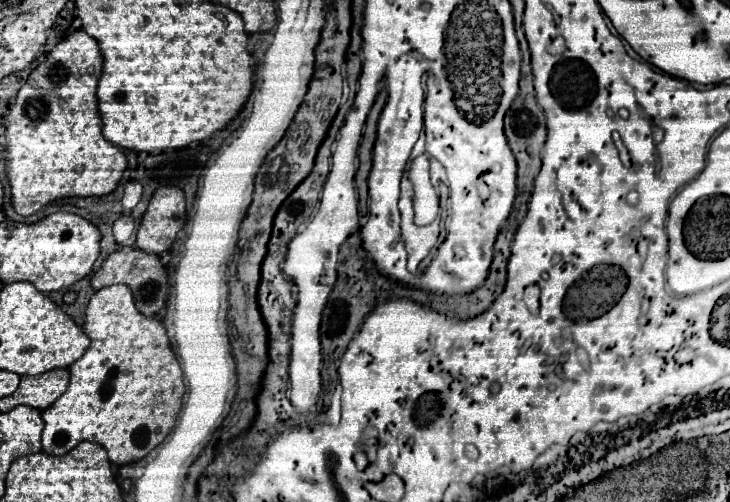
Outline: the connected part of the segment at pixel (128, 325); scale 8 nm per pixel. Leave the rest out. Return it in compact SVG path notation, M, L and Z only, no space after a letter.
M114 284L114 286L108 286L104 290L98 290L92 298L90 298L90 304L88 304L88 310L86 310L86 322L84 322L84 332L90 336L92 344L88 346L88 350L84 352L82 358L78 358L68 370L70 370L70 384L68 384L68 390L50 406L42 412L42 420L44 420L44 432L42 432L42 450L52 454L52 456L62 456L66 454L68 450L72 450L80 440L94 440L98 444L104 446L104 450L108 452L108 458L114 462L114 464L128 464L128 462L136 462L140 458L144 458L152 448L156 448L166 436L168 432L172 430L176 418L178 418L178 412L182 408L182 396L184 396L184 378L182 378L182 368L180 368L180 362L176 360L176 354L172 352L172 346L170 346L170 340L166 336L166 328L160 320L156 318L146 318L144 314L138 312L136 304L134 304L134 298L132 298L132 290L126 286L126 284Z

